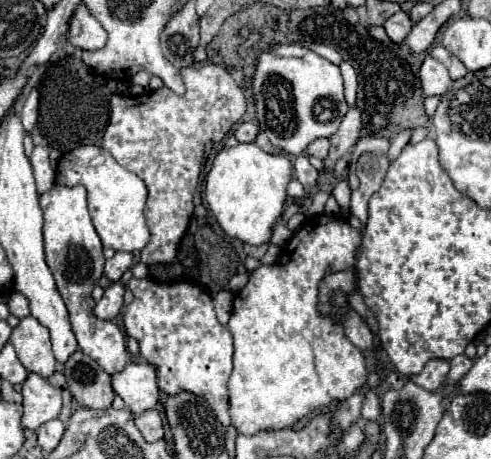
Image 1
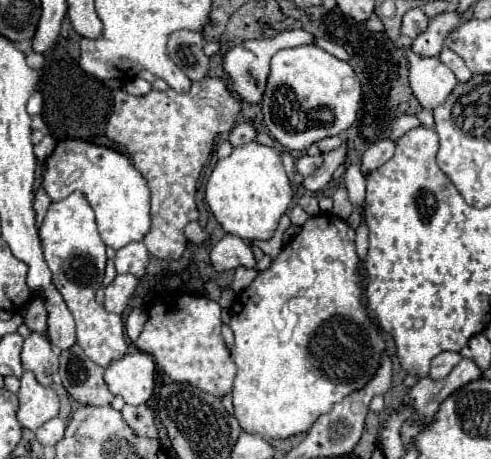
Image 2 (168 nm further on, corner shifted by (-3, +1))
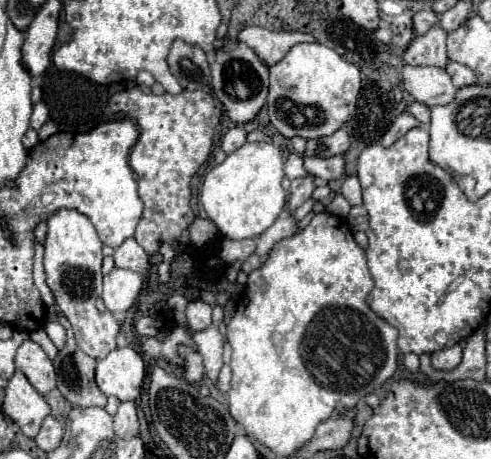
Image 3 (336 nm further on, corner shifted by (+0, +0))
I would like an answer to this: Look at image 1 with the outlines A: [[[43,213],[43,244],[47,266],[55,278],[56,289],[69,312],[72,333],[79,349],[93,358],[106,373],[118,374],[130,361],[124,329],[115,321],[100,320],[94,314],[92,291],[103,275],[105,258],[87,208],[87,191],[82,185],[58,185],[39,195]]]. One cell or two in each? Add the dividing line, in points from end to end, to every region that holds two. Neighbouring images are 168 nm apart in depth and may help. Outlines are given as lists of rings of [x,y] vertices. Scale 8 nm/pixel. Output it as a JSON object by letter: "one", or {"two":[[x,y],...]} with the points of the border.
{"A":"one"}

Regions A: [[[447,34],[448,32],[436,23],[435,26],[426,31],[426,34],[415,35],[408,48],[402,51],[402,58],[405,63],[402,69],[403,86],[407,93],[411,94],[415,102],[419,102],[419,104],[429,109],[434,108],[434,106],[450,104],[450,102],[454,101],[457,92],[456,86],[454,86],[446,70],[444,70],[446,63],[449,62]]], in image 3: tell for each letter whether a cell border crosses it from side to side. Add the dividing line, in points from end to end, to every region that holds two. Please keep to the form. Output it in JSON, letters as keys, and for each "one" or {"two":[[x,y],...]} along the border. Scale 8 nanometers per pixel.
{"A":{"two":[[405,64],[436,65],[443,68]]}}

